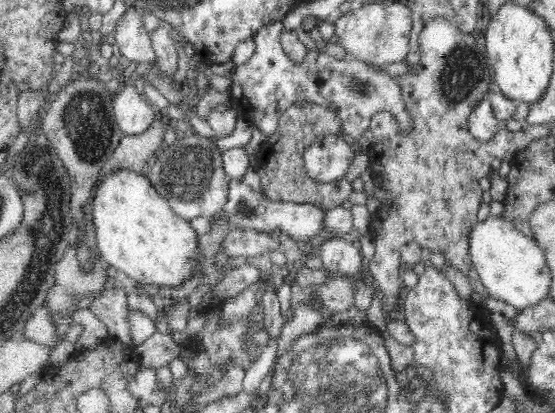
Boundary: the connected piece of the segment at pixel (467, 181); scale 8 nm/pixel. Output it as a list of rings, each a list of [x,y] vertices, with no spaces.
[[[440,16],[430,19],[420,32],[418,38],[420,60],[416,66],[402,72],[404,82],[405,108],[411,115],[412,130],[410,133],[400,132],[400,125],[396,123],[390,111],[374,114],[369,124],[374,142],[382,143],[380,151],[380,166],[375,173],[376,182],[386,190],[386,206],[380,212],[374,212],[369,222],[369,230],[375,244],[375,253],[368,261],[370,275],[378,283],[384,293],[383,310],[387,313],[393,309],[395,298],[404,290],[398,280],[398,266],[400,261],[400,248],[409,241],[417,242],[420,246],[429,248],[432,252],[442,252],[447,264],[466,275],[473,264],[469,256],[468,234],[476,224],[477,210],[481,203],[483,190],[480,189],[480,180],[490,174],[490,162],[497,156],[504,162],[511,163],[517,153],[525,148],[522,142],[525,122],[518,124],[515,119],[510,120],[508,128],[501,122],[497,133],[489,141],[472,136],[468,130],[468,117],[488,92],[488,84],[492,78],[492,68],[486,66],[486,57],[482,56],[474,36],[463,32],[458,25]]]

